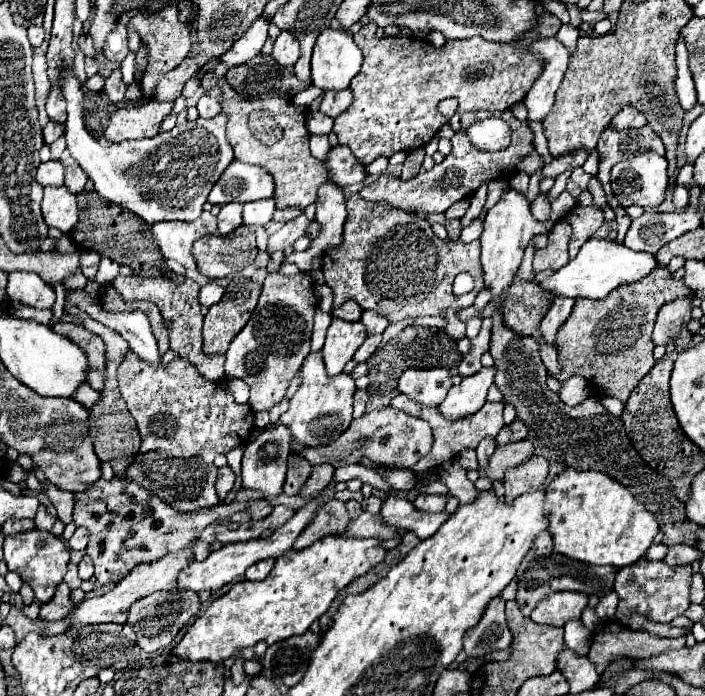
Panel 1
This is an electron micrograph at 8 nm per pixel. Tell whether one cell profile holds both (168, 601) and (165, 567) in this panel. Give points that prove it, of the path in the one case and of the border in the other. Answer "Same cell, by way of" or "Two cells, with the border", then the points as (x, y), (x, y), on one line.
Two cells, with the border (127, 623), (128, 612), (136, 600), (159, 591), (176, 589)

